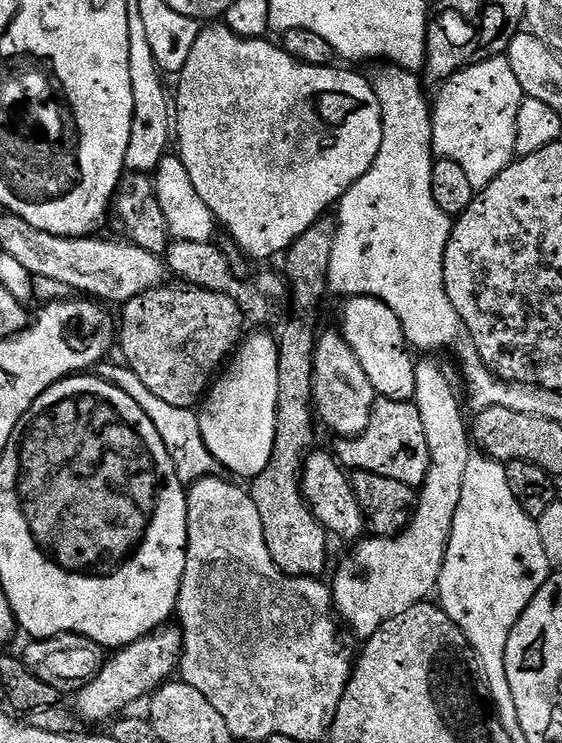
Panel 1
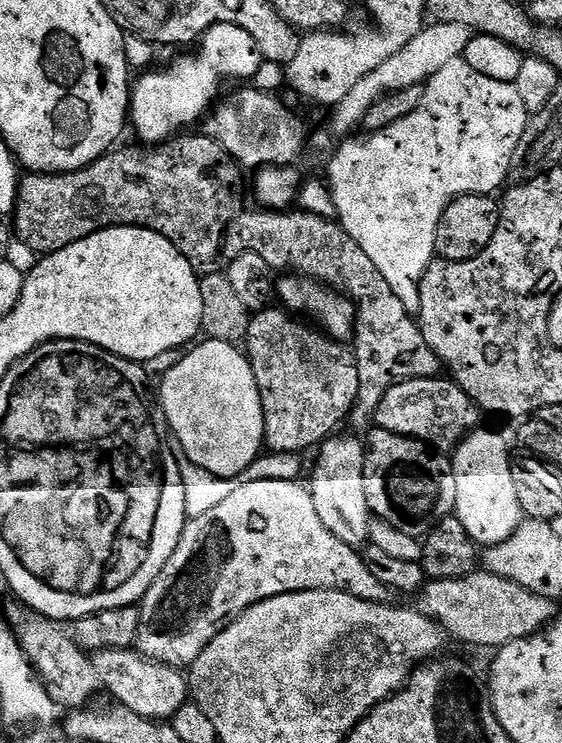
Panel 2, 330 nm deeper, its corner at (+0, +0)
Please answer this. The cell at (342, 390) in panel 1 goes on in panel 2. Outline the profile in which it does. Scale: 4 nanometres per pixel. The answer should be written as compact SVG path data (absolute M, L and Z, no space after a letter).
M333 434L319 445L320 457L316 460L316 470L312 474L310 491L314 498L314 510L322 518L326 530L355 549L361 547L368 538L370 513L366 502L366 482L364 481L365 445L352 436Z

